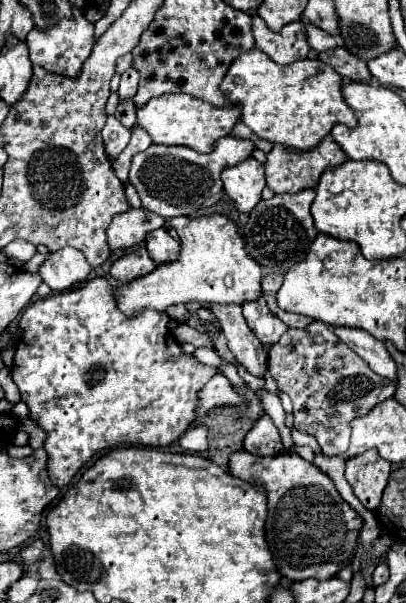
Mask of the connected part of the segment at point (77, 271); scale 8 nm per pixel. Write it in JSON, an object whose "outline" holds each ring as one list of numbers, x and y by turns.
{"outline":[[73,247,53,251,39,267,43,283,47,283,53,291,65,291,75,283,85,281,89,271,91,267,85,255]]}

